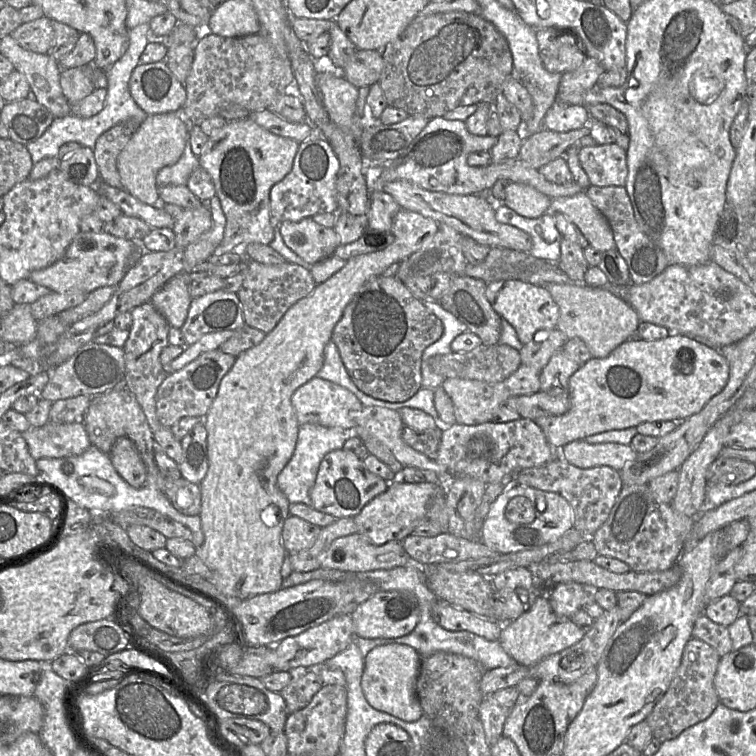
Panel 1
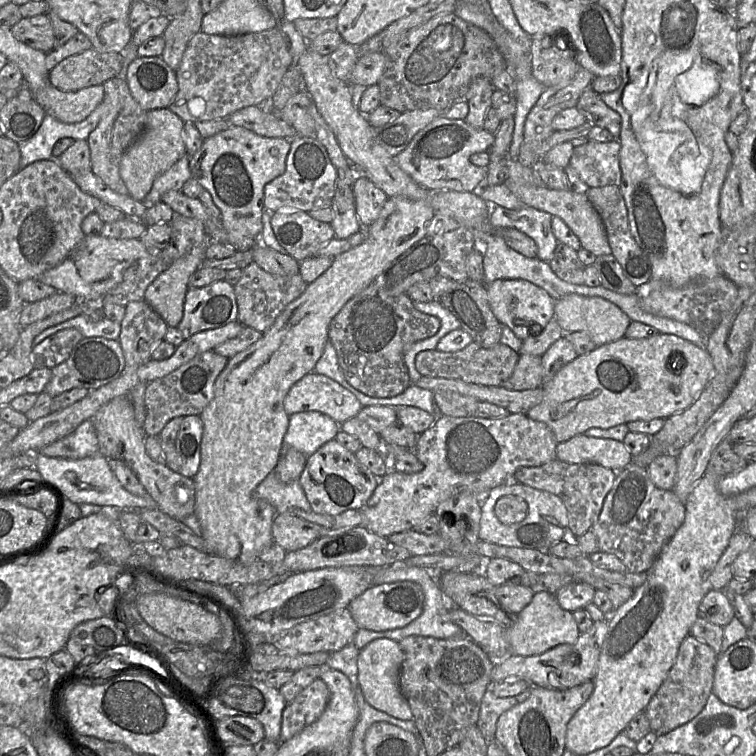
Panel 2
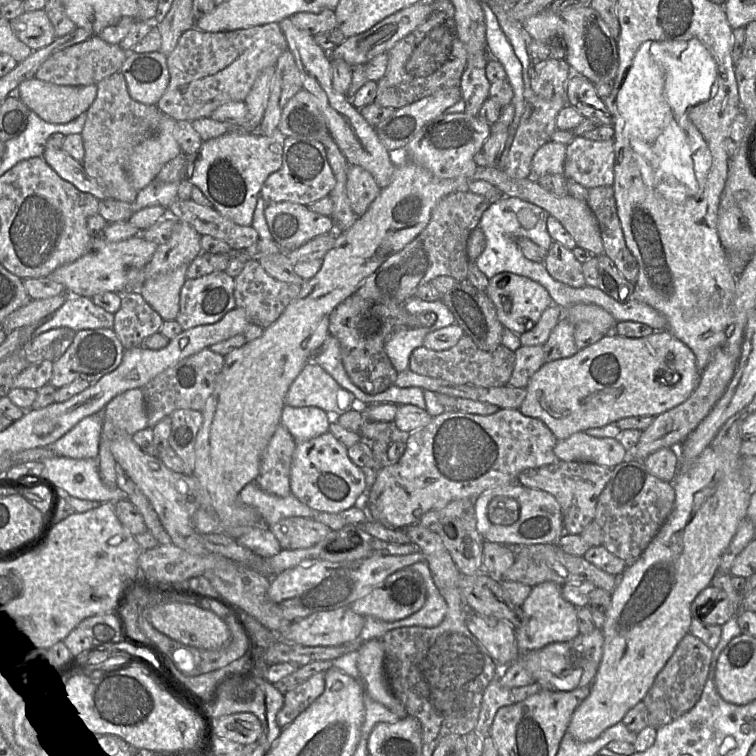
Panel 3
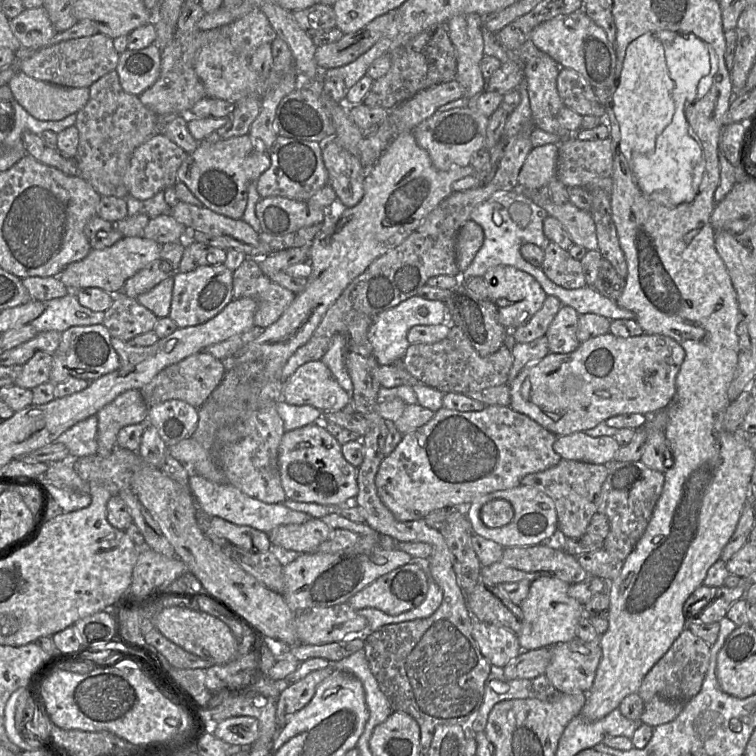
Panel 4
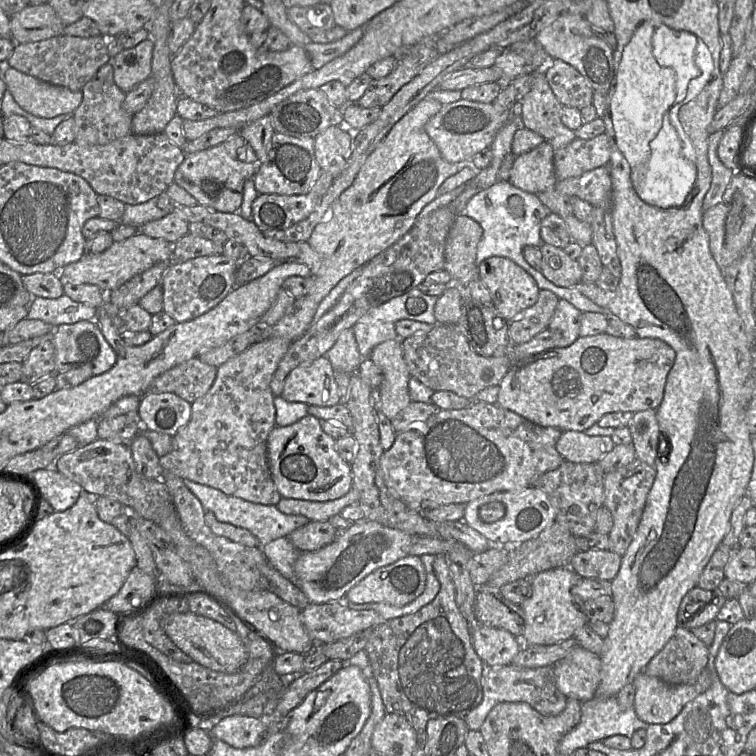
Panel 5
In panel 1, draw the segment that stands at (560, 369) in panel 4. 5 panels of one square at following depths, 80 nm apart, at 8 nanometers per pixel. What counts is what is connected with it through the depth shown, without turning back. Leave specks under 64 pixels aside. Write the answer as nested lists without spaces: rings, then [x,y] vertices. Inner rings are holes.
[[[685,335],[644,341],[637,337],[625,341],[606,358],[591,358],[569,381],[569,410],[559,416],[544,416],[534,422],[544,432],[548,443],[558,452],[565,445],[611,430],[636,427],[644,422],[680,422],[699,413],[712,397],[720,393],[729,379],[729,363],[719,349],[706,346]]]

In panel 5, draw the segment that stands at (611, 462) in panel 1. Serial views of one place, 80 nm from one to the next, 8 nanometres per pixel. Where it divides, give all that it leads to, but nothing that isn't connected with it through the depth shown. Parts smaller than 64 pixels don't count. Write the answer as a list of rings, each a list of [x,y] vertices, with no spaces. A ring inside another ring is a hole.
[[[566,431],[556,443],[556,449],[568,462],[598,463],[616,445],[609,436],[588,436],[584,432]]]

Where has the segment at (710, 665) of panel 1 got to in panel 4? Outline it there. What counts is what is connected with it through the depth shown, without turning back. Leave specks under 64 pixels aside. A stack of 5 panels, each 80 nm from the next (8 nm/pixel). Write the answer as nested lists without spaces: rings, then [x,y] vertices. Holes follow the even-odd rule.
[[[686,627],[668,651],[645,675],[638,691],[643,702],[648,702],[655,696],[667,700],[688,702],[696,696],[701,690],[709,668],[710,648],[711,646]]]

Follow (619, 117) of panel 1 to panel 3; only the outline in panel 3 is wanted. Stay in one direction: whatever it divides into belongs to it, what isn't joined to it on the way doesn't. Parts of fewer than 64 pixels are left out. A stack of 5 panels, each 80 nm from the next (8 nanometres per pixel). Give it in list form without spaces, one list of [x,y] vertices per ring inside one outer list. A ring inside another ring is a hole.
[[[572,74],[565,87],[565,99],[567,105],[575,108],[585,118],[612,126],[613,118],[604,100],[596,93],[594,84],[585,77]]]

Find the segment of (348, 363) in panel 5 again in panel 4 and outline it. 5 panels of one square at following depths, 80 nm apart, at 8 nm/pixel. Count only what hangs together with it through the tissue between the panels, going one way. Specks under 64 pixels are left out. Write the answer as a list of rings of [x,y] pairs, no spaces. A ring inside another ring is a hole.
[[[337,333],[331,338],[329,348],[320,360],[330,369],[340,386],[349,394],[351,399],[353,383],[345,365],[346,350],[346,335]]]

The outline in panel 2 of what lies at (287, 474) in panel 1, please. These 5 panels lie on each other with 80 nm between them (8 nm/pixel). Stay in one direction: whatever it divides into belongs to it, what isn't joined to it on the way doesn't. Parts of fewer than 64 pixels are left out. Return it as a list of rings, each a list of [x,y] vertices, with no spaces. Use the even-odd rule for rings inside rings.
[[[318,411],[289,415],[289,425],[284,444],[300,451],[306,458],[326,442],[336,438],[340,425]],[[272,471],[256,487],[253,496],[263,499],[273,505],[278,514],[285,513],[291,509],[302,509],[311,511],[310,503],[298,479],[284,483],[277,473]]]

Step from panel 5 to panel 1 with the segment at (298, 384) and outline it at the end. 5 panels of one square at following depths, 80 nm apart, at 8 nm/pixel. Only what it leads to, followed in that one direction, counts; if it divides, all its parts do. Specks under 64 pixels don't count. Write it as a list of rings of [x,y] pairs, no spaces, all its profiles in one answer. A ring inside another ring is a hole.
[[[315,376],[295,390],[291,397],[299,424],[312,423],[328,428],[353,432],[355,415],[364,407],[360,400],[346,388]]]

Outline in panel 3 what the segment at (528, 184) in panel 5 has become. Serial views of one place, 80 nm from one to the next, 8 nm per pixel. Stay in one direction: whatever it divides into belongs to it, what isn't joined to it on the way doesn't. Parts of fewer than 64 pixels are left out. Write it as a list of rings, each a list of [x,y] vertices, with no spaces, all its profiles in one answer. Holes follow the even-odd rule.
[[[547,142],[533,156],[530,178],[538,179],[546,174],[563,174],[565,156],[565,144]]]

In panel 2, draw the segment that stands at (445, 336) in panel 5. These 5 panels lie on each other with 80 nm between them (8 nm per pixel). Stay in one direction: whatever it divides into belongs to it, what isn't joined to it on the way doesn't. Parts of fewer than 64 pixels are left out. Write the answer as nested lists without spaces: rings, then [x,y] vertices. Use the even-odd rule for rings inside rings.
[[[472,341],[464,349],[456,352],[424,350],[415,357],[416,370],[422,376],[460,380],[486,387],[497,387],[512,375],[520,353],[505,344],[496,344],[491,348],[483,348]]]

